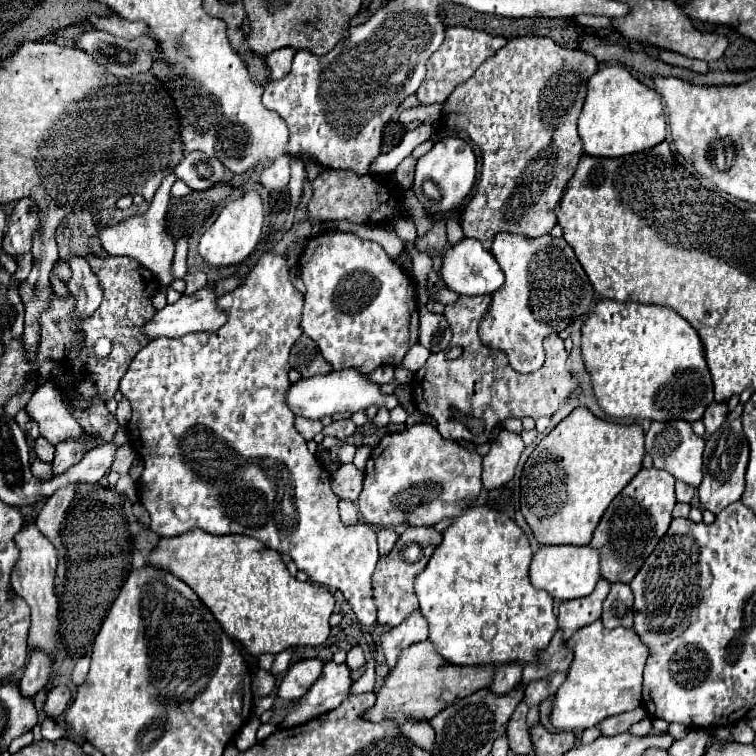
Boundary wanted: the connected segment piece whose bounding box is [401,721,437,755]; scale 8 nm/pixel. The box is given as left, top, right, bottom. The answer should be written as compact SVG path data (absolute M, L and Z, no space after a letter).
M419 721L419 723L403 723L401 725L401 731L413 741L413 743L417 743L419 747L423 747L423 749L427 749L427 751L431 751L433 755L437 755L435 753L435 737L433 737L433 727L429 725L429 721Z

